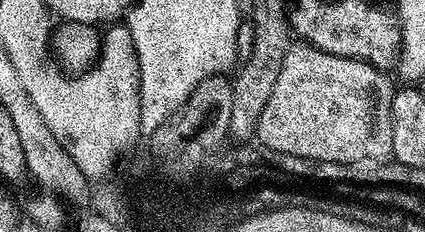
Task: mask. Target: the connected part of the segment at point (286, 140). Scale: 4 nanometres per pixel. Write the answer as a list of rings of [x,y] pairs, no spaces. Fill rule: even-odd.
[[[304,42],[294,43],[285,52],[275,90],[263,106],[256,139],[266,144],[268,151],[281,151],[302,158],[326,162],[349,163],[359,158],[388,160],[393,155],[391,146],[391,98],[395,84],[388,80],[382,69],[355,58],[343,58],[312,48]]]

